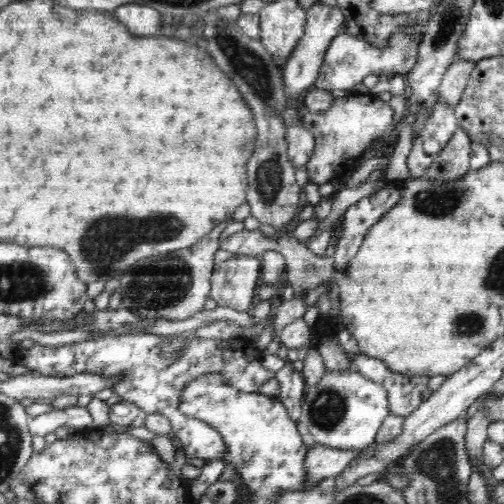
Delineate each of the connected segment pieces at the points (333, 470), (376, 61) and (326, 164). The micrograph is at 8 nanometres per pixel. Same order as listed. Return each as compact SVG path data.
M320 445L309 448L305 458L305 467L310 488L322 485L324 480L340 475L360 452L362 451L342 451Z
M414 25L411 29L398 29L389 38L385 47L375 47L368 41L352 36L350 33L338 32L338 36L334 36L326 50L315 86L329 91L349 91L356 84L362 83L362 80L370 74L379 76L392 72L403 75L410 72L416 64L419 44L423 37L420 27L420 25Z
M349 92L343 98L335 98L330 110L322 114L306 113L303 125L315 138L315 151L305 164L309 180L317 185L350 173L358 158L374 142L384 140L393 125L393 108L375 95L358 95Z

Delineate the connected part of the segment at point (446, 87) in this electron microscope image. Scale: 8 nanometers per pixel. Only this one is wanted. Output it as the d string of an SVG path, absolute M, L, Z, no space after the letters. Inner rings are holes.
M456 56L452 64L446 69L439 88L439 97L452 109L461 102L468 78L470 78L476 63L476 61Z

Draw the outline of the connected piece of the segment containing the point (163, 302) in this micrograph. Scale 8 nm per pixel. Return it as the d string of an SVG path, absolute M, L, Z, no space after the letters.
M231 220L222 222L193 247L158 253L133 264L120 276L119 308L130 310L139 318L178 321L189 319L197 312L204 310L204 305L211 293L211 276L216 263L214 257L221 248L218 238L230 223Z

